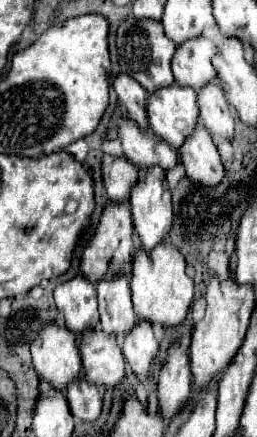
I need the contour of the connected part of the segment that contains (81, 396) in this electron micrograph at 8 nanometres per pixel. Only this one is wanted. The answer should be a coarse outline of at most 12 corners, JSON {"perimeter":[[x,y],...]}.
{"perimeter":[[85,377],[67,385],[73,417],[95,421],[101,413],[101,397]]}

